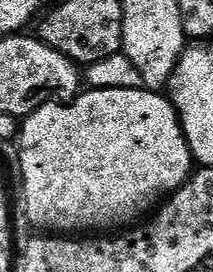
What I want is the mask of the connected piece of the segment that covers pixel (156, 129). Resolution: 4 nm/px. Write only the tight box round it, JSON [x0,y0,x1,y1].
[18,87,194,233]

